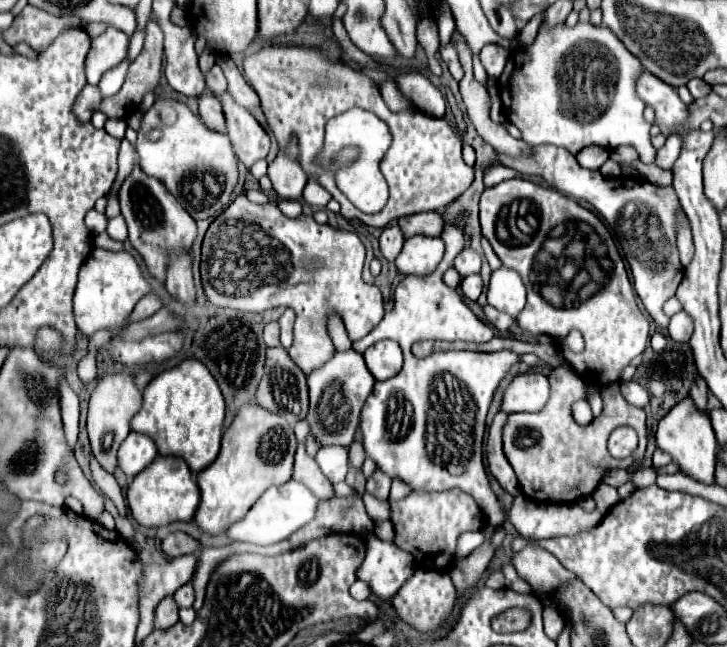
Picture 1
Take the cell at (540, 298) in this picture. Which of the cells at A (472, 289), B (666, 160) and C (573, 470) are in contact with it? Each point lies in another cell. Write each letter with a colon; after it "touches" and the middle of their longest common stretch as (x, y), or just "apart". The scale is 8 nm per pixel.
A: apart
B: apart
C: touches (579, 376)

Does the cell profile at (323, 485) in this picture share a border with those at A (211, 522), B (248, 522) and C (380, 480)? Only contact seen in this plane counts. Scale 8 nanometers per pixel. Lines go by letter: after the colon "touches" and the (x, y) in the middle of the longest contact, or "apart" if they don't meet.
A: touches (293, 458)
B: touches (306, 487)
C: apart

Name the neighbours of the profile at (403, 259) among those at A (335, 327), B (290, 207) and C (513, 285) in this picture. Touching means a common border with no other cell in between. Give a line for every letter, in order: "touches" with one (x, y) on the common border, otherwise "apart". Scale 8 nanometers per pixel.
A: apart
B: apart
C: apart

